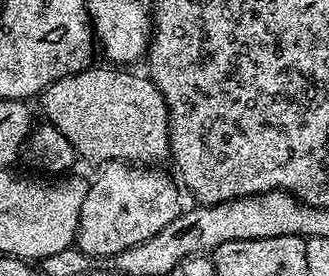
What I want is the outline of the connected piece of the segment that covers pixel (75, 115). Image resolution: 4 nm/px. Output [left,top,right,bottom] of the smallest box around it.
[37,66,171,166]

